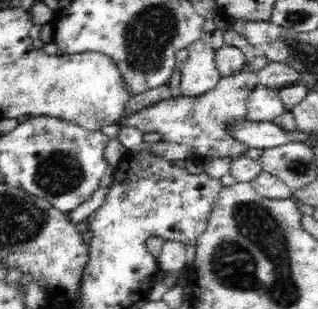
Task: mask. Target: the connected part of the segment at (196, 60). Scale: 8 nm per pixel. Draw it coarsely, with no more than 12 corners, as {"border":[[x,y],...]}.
{"border":[[198,39],[181,64],[180,96],[200,96],[222,76]]}

